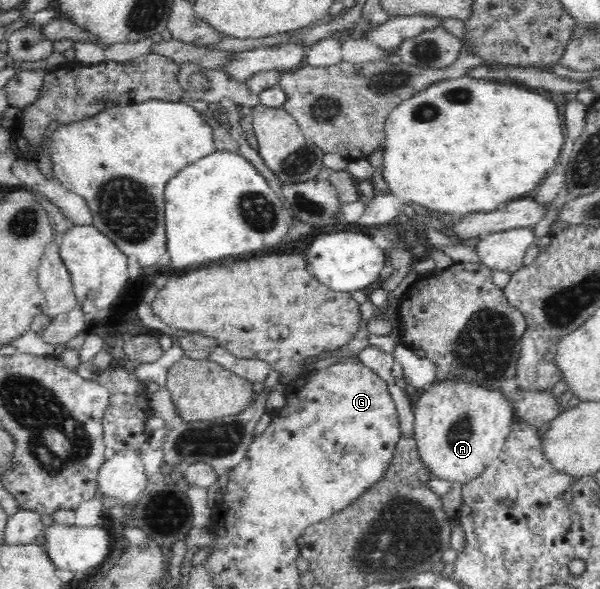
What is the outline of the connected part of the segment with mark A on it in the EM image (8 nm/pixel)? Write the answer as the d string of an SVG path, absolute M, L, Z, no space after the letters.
M452 373L444 381L428 386L415 405L413 434L420 459L430 467L434 478L462 485L480 476L488 464L500 456L516 422L502 392L466 381L460 373Z

